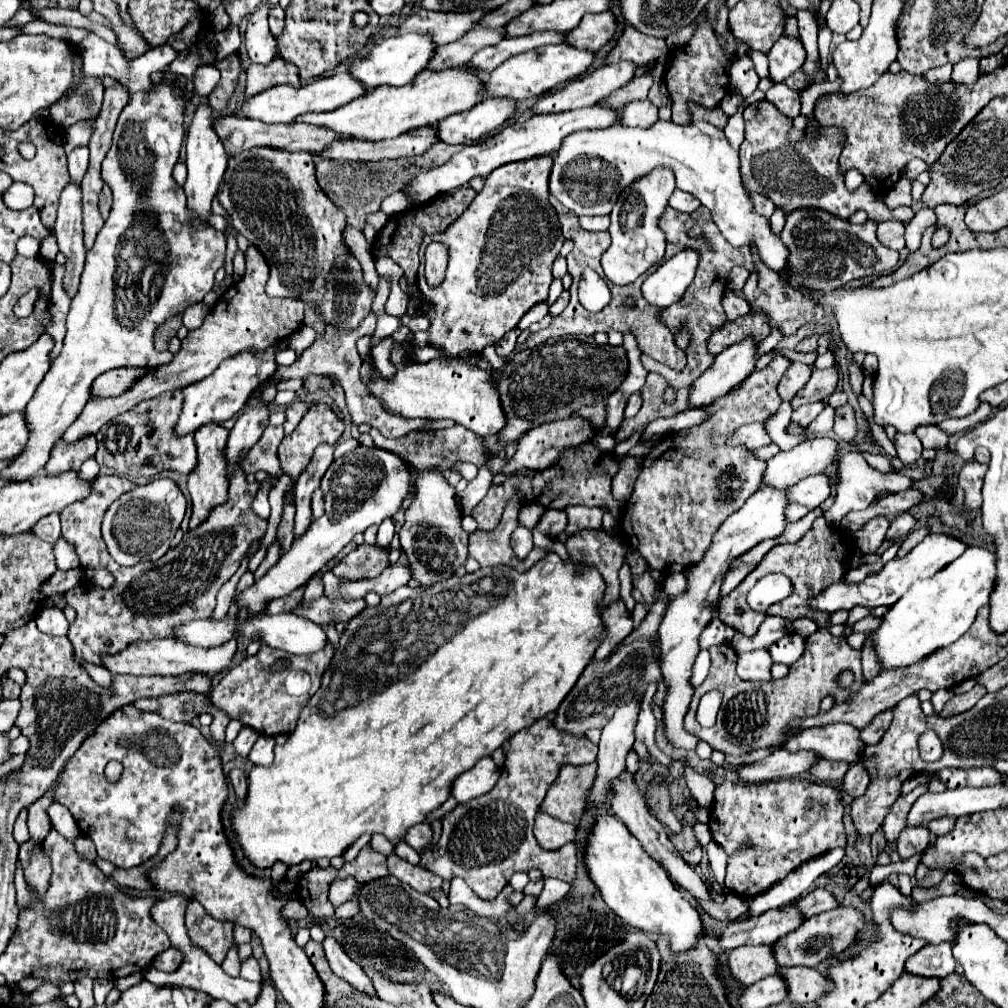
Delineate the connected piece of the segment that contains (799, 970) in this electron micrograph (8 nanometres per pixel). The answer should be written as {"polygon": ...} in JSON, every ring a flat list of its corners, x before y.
{"polygon":[[806,966,778,968,778,974,784,978,788,986,788,1000,800,1006,814,1002,816,996,832,988,832,982,814,968,806,968]]}

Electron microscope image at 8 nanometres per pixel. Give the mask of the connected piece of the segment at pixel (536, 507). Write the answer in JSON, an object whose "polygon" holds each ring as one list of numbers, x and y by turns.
{"polygon":[[528,504,520,509,518,521,520,525,532,529,544,514,545,508,540,504]]}

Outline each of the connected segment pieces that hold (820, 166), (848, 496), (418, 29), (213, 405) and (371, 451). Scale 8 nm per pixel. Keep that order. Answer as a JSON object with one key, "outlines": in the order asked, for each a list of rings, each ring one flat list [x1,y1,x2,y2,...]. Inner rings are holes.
{"outlines":[[[766,100,750,104,744,110,744,122,746,138,740,148,744,186,752,192,768,196,776,206,782,206,784,212,792,212,792,208,824,208,838,218,850,218,852,212,864,210,870,218,878,222,890,218,896,218,900,222,912,220,912,208,886,208,882,196,874,194,868,184,862,184,856,190,848,190,844,186,844,172,840,172,838,166,842,146,840,142,836,142,846,140,842,128,824,128,820,130,820,136,816,140,804,138,800,144,792,144,786,140,786,134,792,128,792,120],[794,154,800,158,800,162,794,162]],[[858,452,842,454,836,474,838,474,836,500,834,500,832,508,828,512,824,512,824,518,828,520,828,524,832,524,832,528,838,528,842,516,846,516,850,510,866,510,870,506,870,502,880,492,902,492,902,490,908,490,910,484,912,484,912,480,908,476,904,476,904,474,898,474,898,472,882,474,882,472,874,470,872,466,868,466,868,462]],[[418,10,408,16,400,26,398,34,414,32,414,34,430,34,434,44,448,44,464,36,472,24,476,24,486,12,462,12,462,14,444,14,444,12,428,12]],[[280,342,280,344,274,344,270,348,266,348,264,352,258,352,256,356,252,356,250,352,244,352,240,356,234,356,232,360,224,360,224,364,218,366,218,370,196,382,196,384,190,384,186,386,182,392,184,392,184,406,182,406,182,412,180,412,180,418,174,426,174,434,176,436,186,436,186,434,194,434,198,428,206,426,206,424,224,424,228,418,232,418,236,412,242,410,242,406,246,404,250,392,264,380,268,378,272,372,276,372,278,364,274,360,274,354,278,350,286,350,288,344,286,342]],[[358,448,338,460,334,460,330,464,330,468,326,470,324,478,322,478,322,492,324,492,324,500,326,500,326,514,318,520,312,520,312,524,308,526,308,530,302,534,302,536,296,536,296,540,292,542,290,550,284,552,284,556,278,560,278,564,274,564,260,580,256,580,252,586,248,586,242,594,234,596,234,602,240,610,248,610,250,614,260,614,266,610,268,602,274,600,274,598,280,598,280,596,288,596,290,592,294,592,296,588,304,586,318,570,322,570,350,540,354,534,358,532,364,532,368,526,372,524,380,524,386,516,392,516,398,512,404,496,408,494,408,488,410,488,410,480,412,480,412,474,408,470,408,466,398,458,398,456,392,456,392,452,384,452,380,448]]]}

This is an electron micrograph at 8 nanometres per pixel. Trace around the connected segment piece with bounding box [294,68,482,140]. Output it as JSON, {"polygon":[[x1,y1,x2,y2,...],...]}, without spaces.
{"polygon":[[448,68,444,72,420,72,412,84,400,88,376,88,356,100,340,106,332,112,308,112,298,116,294,122,304,122,312,126,328,128,344,138,358,138,358,140,388,140,396,138,412,128,420,126,434,126,444,116,464,112,482,100,482,80,468,72,466,68]]}

